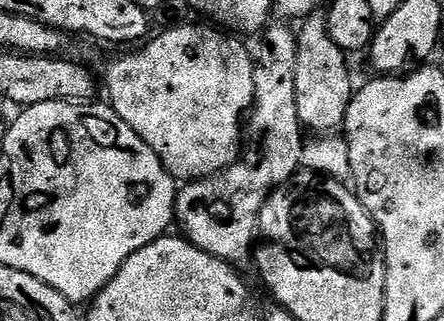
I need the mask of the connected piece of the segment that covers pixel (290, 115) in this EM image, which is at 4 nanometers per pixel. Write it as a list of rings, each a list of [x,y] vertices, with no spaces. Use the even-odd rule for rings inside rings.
[[[270,25],[265,28],[264,34],[261,36],[262,48],[256,51],[256,58],[254,60],[254,106],[250,108],[248,112],[248,122],[244,127],[244,150],[241,152],[240,158],[237,163],[233,163],[228,169],[221,171],[219,175],[212,175],[208,179],[195,179],[187,182],[185,186],[179,190],[178,203],[174,206],[174,214],[176,216],[177,226],[182,226],[184,230],[185,238],[190,242],[195,243],[200,249],[204,249],[204,253],[208,253],[212,257],[220,257],[224,262],[231,265],[243,265],[242,263],[251,262],[252,252],[256,247],[256,236],[258,235],[258,218],[262,212],[262,206],[266,203],[267,197],[277,187],[281,187],[289,179],[294,178],[299,174],[302,167],[302,148],[304,146],[304,128],[300,117],[298,116],[298,110],[296,109],[296,53],[298,52],[298,37],[295,28],[290,25],[278,25],[282,27],[274,27]]]

